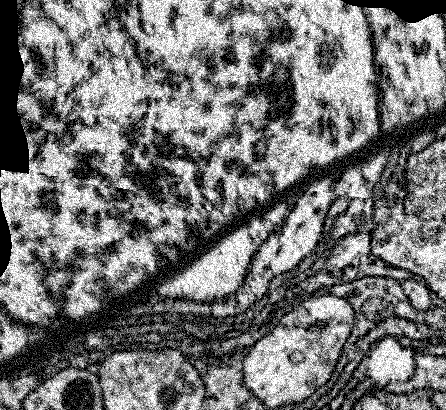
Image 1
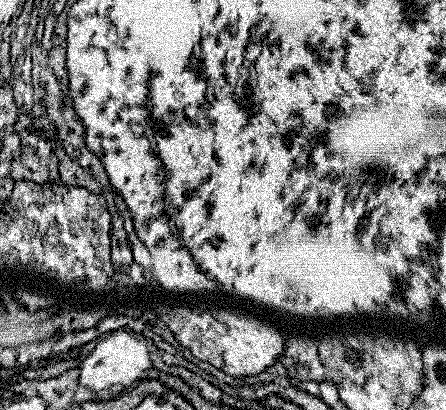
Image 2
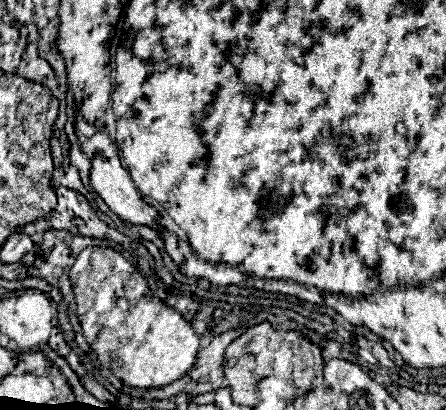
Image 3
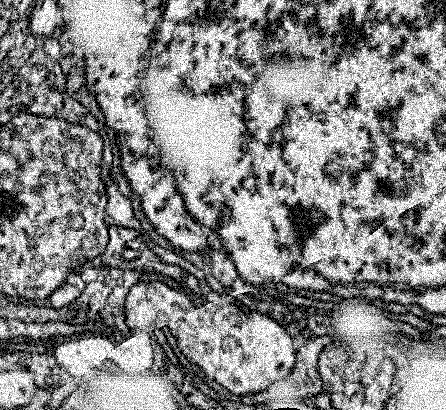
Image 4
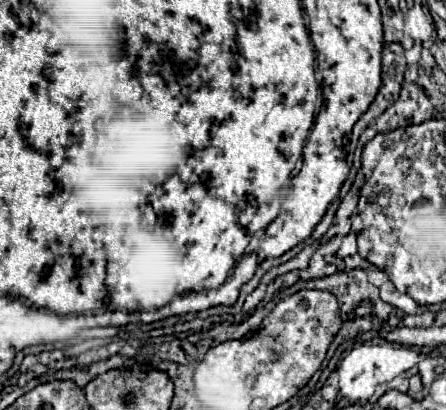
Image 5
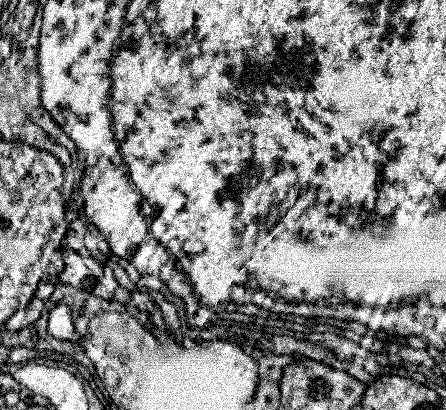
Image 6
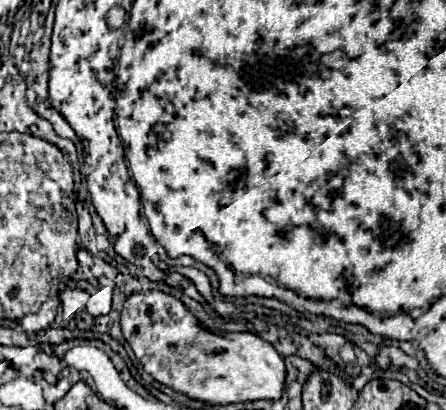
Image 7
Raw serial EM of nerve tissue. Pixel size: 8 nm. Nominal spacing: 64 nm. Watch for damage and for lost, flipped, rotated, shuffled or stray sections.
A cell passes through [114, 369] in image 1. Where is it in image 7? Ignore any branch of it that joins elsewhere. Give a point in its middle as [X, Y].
[325, 401]

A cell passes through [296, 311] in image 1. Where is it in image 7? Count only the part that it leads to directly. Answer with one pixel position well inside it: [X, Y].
[224, 367]

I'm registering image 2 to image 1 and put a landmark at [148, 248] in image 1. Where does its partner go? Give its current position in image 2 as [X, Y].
[356, 242]

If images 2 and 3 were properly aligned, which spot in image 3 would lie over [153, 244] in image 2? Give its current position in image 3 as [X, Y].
[94, 152]

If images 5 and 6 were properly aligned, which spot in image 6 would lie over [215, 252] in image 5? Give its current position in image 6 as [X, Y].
[210, 267]

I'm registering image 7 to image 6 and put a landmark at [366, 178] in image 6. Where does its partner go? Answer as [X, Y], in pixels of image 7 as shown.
[390, 183]

